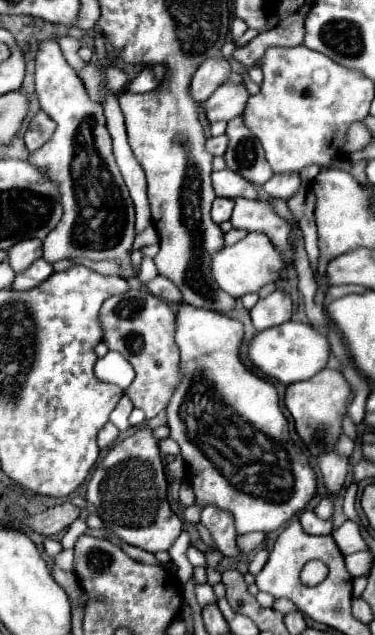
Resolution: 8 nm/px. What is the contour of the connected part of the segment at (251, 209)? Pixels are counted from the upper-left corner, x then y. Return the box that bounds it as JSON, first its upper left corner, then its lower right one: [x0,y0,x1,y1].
[231,198,297,268]

